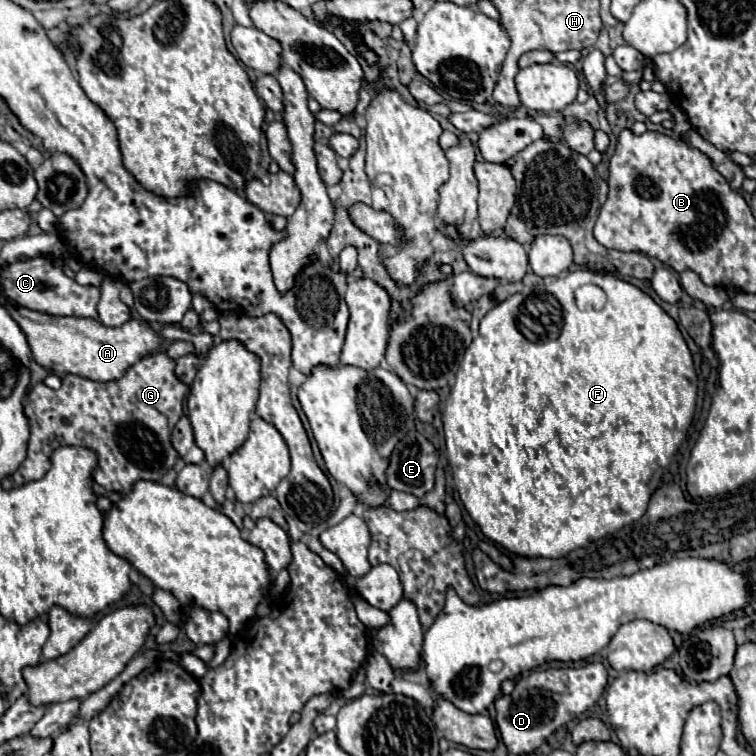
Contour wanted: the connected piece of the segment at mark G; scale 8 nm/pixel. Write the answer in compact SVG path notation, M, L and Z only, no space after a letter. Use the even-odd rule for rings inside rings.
M155 353L133 365L121 379L97 383L79 375L65 375L61 389L39 383L25 401L31 439L27 457L15 473L1 479L5 489L25 485L45 473L45 459L57 447L73 445L97 453L93 479L107 491L127 493L137 479L161 481L177 463L179 455L171 447L171 431L183 415L183 397L189 391L175 373L175 363L165 353Z

